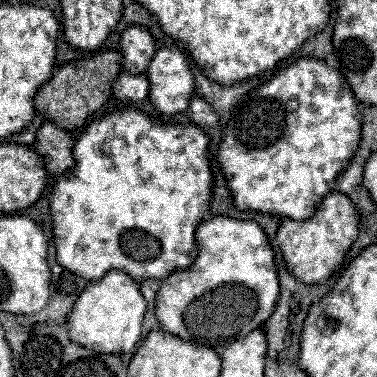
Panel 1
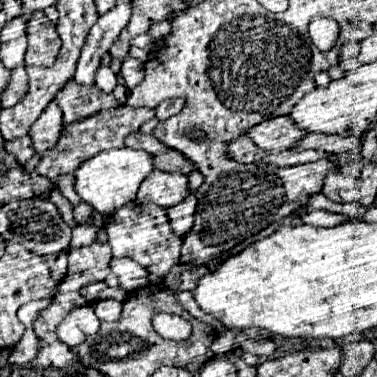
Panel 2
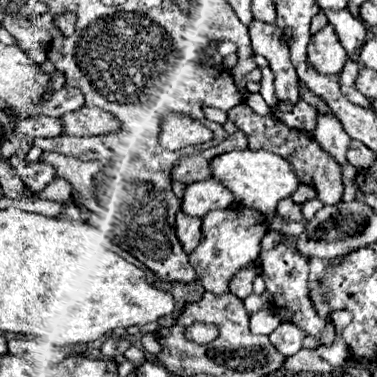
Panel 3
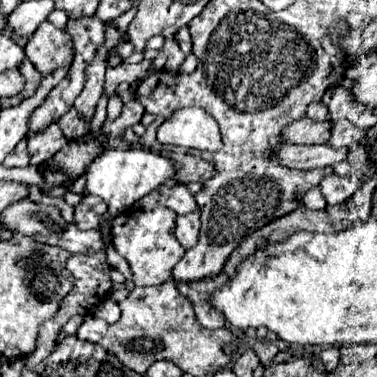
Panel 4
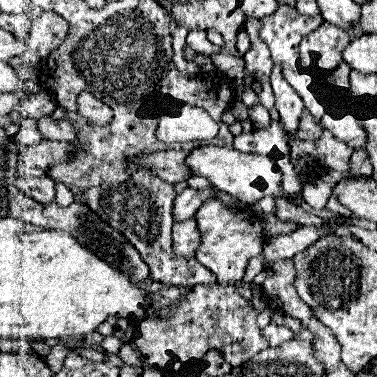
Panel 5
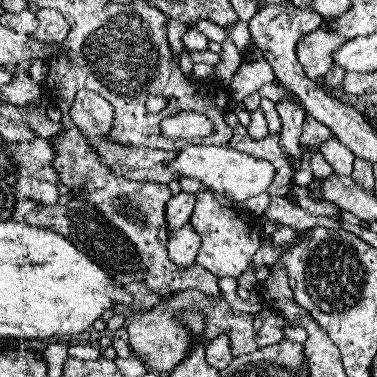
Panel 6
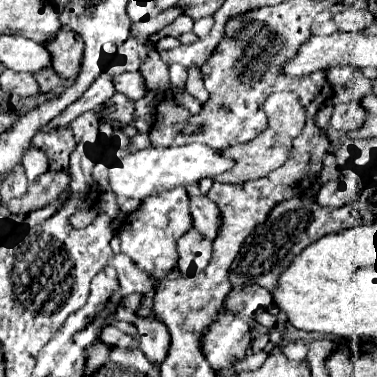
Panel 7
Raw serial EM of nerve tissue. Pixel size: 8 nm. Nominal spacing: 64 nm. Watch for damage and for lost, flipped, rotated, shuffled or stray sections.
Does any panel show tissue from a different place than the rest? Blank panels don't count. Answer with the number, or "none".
1

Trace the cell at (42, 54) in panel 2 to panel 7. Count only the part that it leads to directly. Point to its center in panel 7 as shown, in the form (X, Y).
(67, 49)

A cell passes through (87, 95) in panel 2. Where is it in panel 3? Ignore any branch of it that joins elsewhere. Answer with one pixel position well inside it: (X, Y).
(300, 117)

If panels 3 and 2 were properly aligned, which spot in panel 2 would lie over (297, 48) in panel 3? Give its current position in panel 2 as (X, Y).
(74, 41)

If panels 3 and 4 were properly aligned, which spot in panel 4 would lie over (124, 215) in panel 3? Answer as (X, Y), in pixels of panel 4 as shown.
(247, 203)

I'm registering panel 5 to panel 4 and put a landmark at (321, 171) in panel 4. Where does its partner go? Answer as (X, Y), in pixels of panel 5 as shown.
(55, 170)

